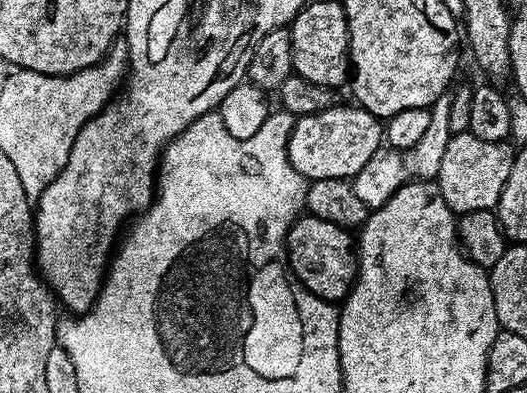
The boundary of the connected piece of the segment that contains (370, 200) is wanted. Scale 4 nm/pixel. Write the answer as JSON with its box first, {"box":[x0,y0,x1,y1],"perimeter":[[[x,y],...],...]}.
{"box":[352,94,451,211],"perimeter":[[[442,94],[430,107],[430,118],[428,127],[424,127],[424,135],[416,139],[416,143],[407,149],[392,149],[383,147],[360,167],[358,174],[352,178],[352,184],[356,196],[365,203],[367,210],[373,211],[384,207],[400,187],[404,187],[409,181],[433,182],[440,171],[440,162],[444,159],[444,150],[448,147],[451,139],[450,128],[448,127],[449,112],[451,111],[451,96]]]}

